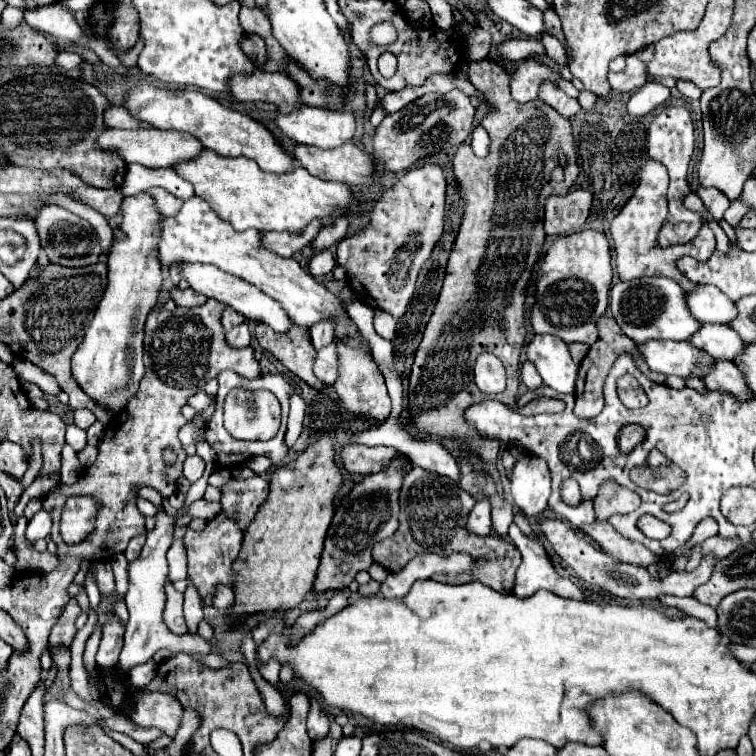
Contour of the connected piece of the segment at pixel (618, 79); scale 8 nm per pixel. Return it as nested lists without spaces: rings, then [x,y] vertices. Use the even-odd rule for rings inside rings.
[[[635,54],[626,56],[626,67],[624,71],[615,74],[609,72],[609,82],[613,92],[619,94],[633,94],[635,88],[641,88],[645,80],[645,66]],[[639,68],[639,70],[637,70]]]

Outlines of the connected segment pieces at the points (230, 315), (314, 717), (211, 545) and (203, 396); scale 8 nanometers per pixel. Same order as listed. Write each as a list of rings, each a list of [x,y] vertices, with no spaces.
[[[225,308],[223,310],[223,316],[221,316],[221,324],[223,324],[223,328],[225,330],[231,330],[233,326],[237,326],[237,324],[243,324],[245,320],[239,316],[239,312],[235,312],[233,308]]]
[[[309,698],[311,708],[309,708],[309,718],[307,718],[307,730],[311,740],[323,740],[329,732],[329,720],[325,712],[321,710],[321,704],[315,698]]]
[[[219,514],[211,522],[207,522],[207,526],[203,530],[199,530],[199,532],[187,530],[183,536],[183,544],[187,550],[187,576],[193,582],[193,586],[197,588],[203,604],[211,606],[215,586],[217,584],[231,586],[231,580],[233,580],[231,564],[241,550],[243,532],[239,532],[239,526],[235,524],[235,520],[227,520],[223,514]]]
[[[197,392],[195,396],[189,398],[189,404],[195,408],[195,410],[205,410],[209,404],[211,404],[211,398],[207,392]]]

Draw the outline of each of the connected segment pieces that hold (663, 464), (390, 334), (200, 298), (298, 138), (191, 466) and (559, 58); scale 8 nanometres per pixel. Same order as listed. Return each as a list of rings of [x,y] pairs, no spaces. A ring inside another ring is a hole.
[[[653,452],[649,454],[643,466],[631,470],[631,480],[641,488],[653,490],[658,494],[667,494],[683,484],[685,474],[681,468],[671,464],[663,454]]]
[[[375,310],[375,318],[373,318],[373,326],[375,332],[379,336],[383,336],[385,340],[393,340],[395,338],[395,318],[383,310]]]
[[[171,286],[169,288],[169,296],[181,308],[195,308],[195,306],[201,306],[201,304],[207,302],[207,298],[201,292],[195,292],[193,288],[181,290],[179,286]]]
[[[303,106],[293,114],[279,114],[277,126],[297,144],[337,148],[355,136],[355,116],[347,110]]]
[[[191,456],[191,458],[185,460],[183,474],[185,474],[185,478],[187,478],[191,484],[197,482],[197,480],[203,476],[203,470],[205,470],[205,462],[203,462],[203,458],[199,458],[199,456]]]
[[[543,36],[541,42],[543,42],[545,50],[547,50],[547,56],[549,56],[557,66],[565,66],[565,64],[567,64],[565,50],[563,50],[561,42],[559,42],[555,36]]]

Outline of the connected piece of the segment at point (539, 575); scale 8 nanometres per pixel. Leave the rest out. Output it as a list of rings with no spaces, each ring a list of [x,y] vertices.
[[[517,524],[509,526],[509,538],[513,544],[519,548],[523,562],[517,570],[517,580],[515,580],[515,596],[527,598],[533,596],[537,590],[549,590],[561,598],[573,598],[573,600],[585,600],[583,592],[567,578],[559,576],[543,548],[543,544],[531,540],[525,536]]]

